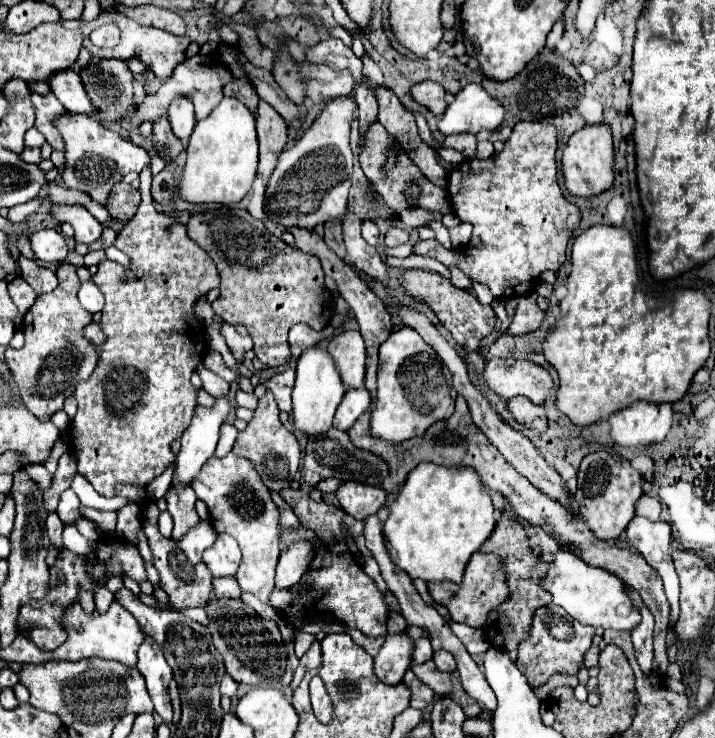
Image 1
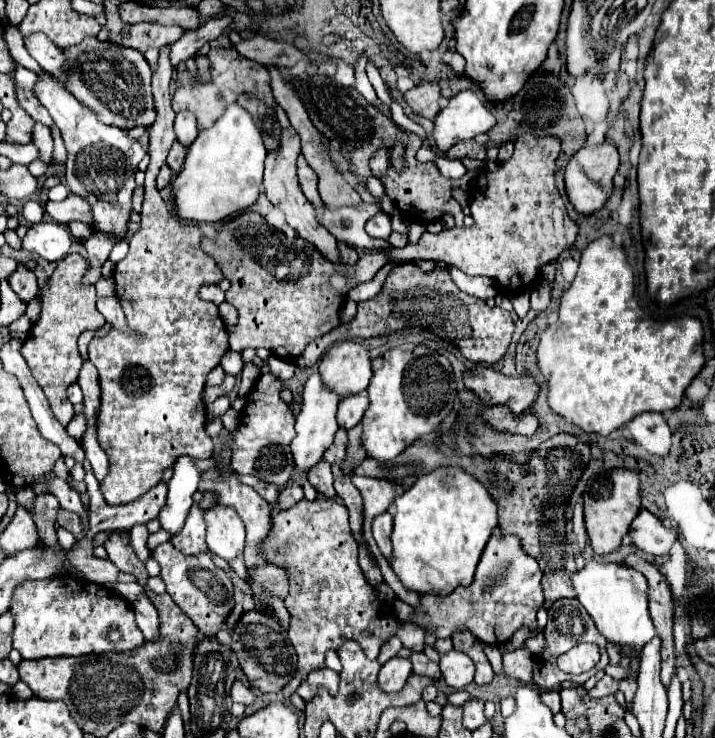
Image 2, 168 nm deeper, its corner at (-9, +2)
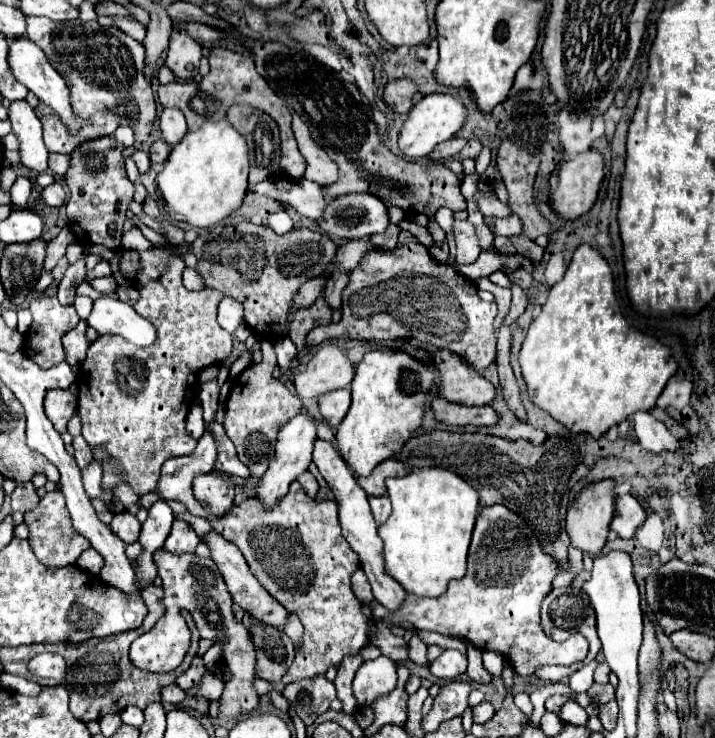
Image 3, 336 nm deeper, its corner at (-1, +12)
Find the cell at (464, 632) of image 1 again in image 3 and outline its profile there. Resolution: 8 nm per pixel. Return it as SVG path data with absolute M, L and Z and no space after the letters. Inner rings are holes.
M484 650L484 668L492 674L492 676L500 676L504 666L504 656L492 650Z

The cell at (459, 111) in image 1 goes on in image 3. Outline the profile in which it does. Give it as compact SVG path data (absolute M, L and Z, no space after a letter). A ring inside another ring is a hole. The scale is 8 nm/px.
M428 94L428 96L424 96L418 104L414 104L412 112L408 114L408 120L404 122L404 126L400 130L400 138L398 138L400 150L410 158L428 156L436 144L452 138L464 126L466 116L468 116L466 106L452 94Z

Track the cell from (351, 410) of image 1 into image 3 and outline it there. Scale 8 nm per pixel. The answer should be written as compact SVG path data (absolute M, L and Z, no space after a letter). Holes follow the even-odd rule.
M400 350L366 352L362 362L356 366L356 376L352 380L352 406L350 390L346 388L322 394L318 400L322 416L332 426L340 424L336 442L344 462L350 464L356 474L366 476L376 464L400 452L406 440L422 426L424 408L432 398L434 386L436 372L418 358Z

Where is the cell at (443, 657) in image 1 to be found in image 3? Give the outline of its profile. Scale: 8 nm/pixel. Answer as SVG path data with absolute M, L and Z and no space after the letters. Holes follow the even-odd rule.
M444 650L430 664L430 672L436 678L442 678L442 680L454 680L454 678L458 678L460 674L466 672L466 666L468 666L466 654L462 654L460 650Z

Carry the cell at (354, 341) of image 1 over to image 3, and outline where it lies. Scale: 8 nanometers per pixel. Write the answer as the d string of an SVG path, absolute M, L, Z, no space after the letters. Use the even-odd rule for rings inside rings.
M322 344L310 362L306 372L294 376L294 386L300 398L318 398L320 394L346 388L356 374L354 364L350 362L344 348L338 344Z

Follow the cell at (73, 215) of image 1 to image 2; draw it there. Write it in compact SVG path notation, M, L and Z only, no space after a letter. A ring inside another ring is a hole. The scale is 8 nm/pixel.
M68 194L62 202L48 202L46 212L54 222L60 222L60 224L68 224L72 220L86 222L86 224L92 222L88 202L84 202L84 198L78 198L76 194Z

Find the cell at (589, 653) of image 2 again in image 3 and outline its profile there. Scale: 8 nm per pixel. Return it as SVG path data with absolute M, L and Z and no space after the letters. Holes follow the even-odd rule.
M500 504L482 508L470 542L466 576L450 580L448 590L438 598L418 598L414 594L408 594L404 604L396 612L390 612L390 620L386 624L392 628L402 622L410 622L418 630L432 630L446 636L456 636L460 640L470 642L476 648L494 650L504 656L512 656L512 664L520 676L532 676L532 672L544 664L570 666L586 658L588 640L580 634L572 634L564 642L554 642L544 634L540 626L540 604L544 596L552 590L554 576L556 576L556 560L552 560L542 552L532 530L524 520L520 520L520 516L516 516L512 510Z

